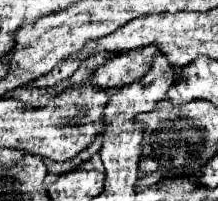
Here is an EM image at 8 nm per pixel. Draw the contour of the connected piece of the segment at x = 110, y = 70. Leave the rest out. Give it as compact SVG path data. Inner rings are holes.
M148 45L148 47L142 47L142 49L132 49L132 51L126 51L126 53L120 53L112 59L108 59L104 65L100 65L96 71L94 71L94 83L98 87L122 87L122 85L130 85L138 79L142 79L150 67L152 67L152 61L154 57L158 55L158 47L156 45Z

